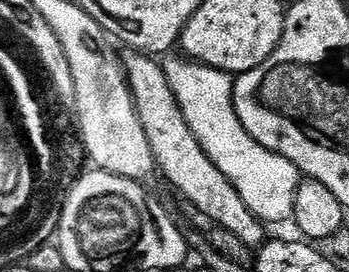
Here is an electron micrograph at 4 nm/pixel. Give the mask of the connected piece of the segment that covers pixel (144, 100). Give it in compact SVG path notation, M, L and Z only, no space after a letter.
M130 55L125 58L126 76L130 78L130 89L134 92L134 105L142 120L150 146L154 151L157 166L162 169L175 191L191 201L204 216L219 229L227 229L238 236L252 251L262 248L267 240L267 226L248 211L244 199L232 187L232 183L218 170L216 163L208 159L208 155L200 147L196 135L188 127L180 107L176 103L176 95L166 78L165 68L157 65L150 55Z

